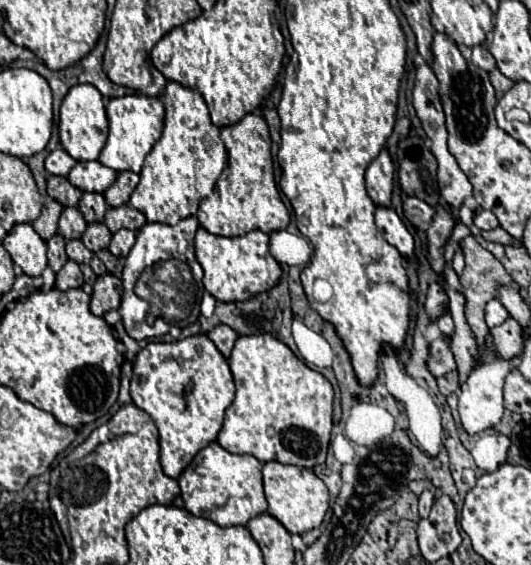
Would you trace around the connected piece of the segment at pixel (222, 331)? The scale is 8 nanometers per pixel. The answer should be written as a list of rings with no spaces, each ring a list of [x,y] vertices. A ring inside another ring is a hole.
[[[220,324],[220,326],[216,326],[214,330],[208,332],[208,338],[216,344],[216,348],[220,350],[220,354],[224,358],[228,358],[230,352],[232,352],[232,348],[234,348],[234,342],[238,340],[238,334],[230,326]]]

